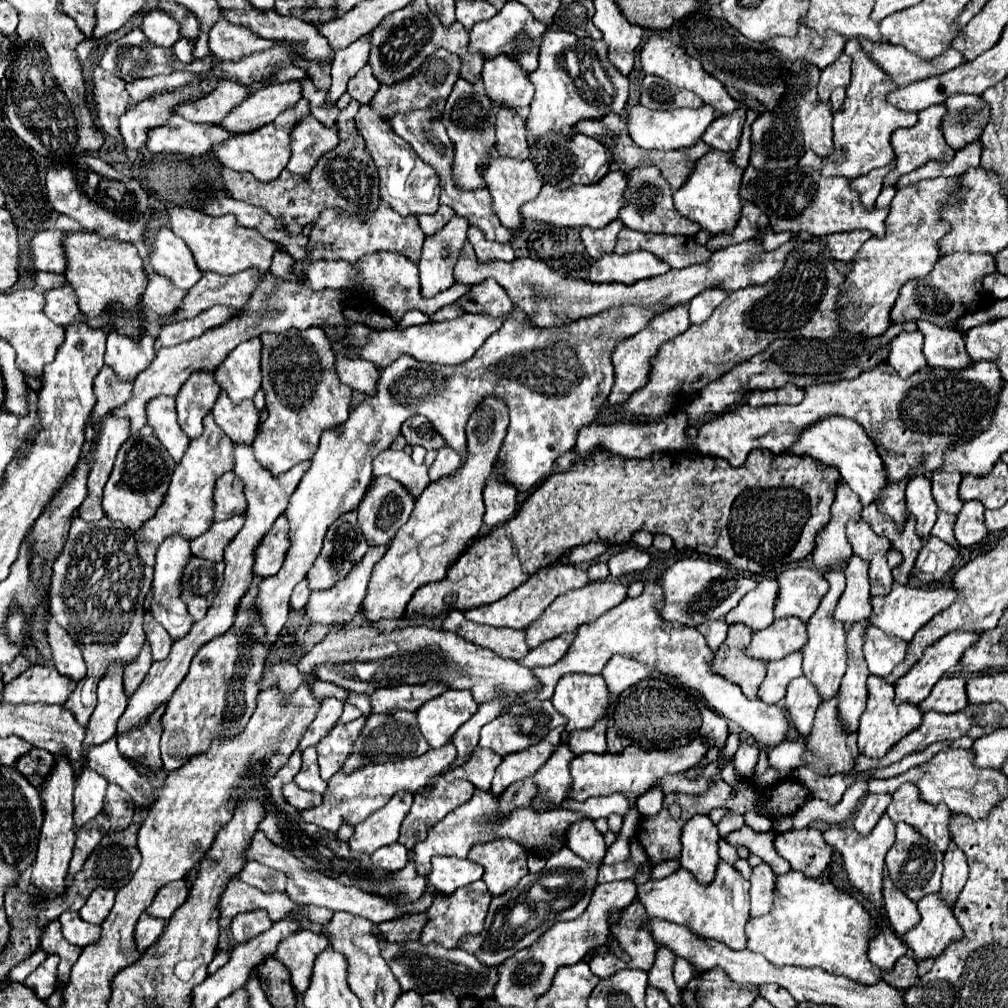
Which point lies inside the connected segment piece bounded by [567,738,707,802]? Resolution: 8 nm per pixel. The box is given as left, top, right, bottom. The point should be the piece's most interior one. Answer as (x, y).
(634, 771)

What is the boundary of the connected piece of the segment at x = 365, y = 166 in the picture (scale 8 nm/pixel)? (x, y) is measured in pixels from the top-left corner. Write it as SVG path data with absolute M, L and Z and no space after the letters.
M341 110L337 126L339 126L341 144L335 150L327 152L317 162L309 180L303 180L301 176L293 176L291 172L283 170L277 180L263 184L247 172L241 174L241 172L223 168L221 174L225 180L227 192L235 200L243 200L247 204L261 206L275 218L287 222L285 226L293 234L299 234L307 224L315 222L319 218L319 212L323 212L323 208L337 208L339 212L347 214L347 216L353 216L357 220L367 220L367 216L371 212L375 212L375 208L379 208L379 204L381 204L379 172L375 168L375 162L367 154L365 140L363 140L363 136L359 136L355 124L345 124L345 110Z

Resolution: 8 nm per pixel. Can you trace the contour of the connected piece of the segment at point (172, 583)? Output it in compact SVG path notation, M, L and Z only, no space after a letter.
M169 536L159 552L157 552L157 564L155 564L155 580L153 580L153 598L151 598L151 606L149 612L155 616L155 620L169 632L169 636L173 640L181 640L183 636L187 636L187 632L193 626L193 620L187 612L187 604L183 604L181 600L181 578L183 578L183 568L187 566L187 560L191 560L191 550L189 550L189 542L183 536Z

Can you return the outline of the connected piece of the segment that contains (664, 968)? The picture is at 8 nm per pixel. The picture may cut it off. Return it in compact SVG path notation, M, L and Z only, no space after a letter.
M657 948L657 958L649 972L649 986L661 990L671 1004L681 1004L681 992L673 982L673 960L675 954L669 948Z

